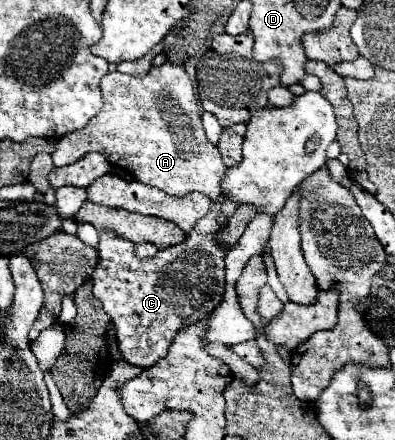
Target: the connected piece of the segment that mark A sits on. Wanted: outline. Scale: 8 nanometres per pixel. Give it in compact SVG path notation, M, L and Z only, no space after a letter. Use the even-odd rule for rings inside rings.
M151 66L143 78L109 72L101 80L103 108L81 130L57 140L55 166L69 166L89 152L99 152L111 166L131 172L139 182L173 196L203 192L213 202L221 198L221 178L227 170L221 152L213 146L201 124L201 100L197 86L183 66Z

